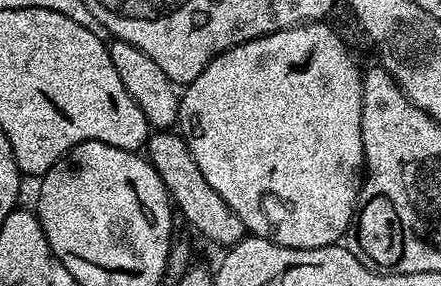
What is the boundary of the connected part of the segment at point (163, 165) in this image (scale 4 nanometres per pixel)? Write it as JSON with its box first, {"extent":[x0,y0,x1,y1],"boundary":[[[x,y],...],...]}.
{"extent":[144,131,248,250],"boundary":[[[155,131],[146,141],[144,152],[160,174],[166,191],[170,193],[173,207],[181,217],[183,214],[204,239],[219,244],[219,249],[225,250],[240,242],[248,234],[244,222],[240,222],[232,206],[228,206],[228,202],[224,202],[224,198],[220,198],[220,194],[216,194],[212,186],[208,186],[208,178],[200,174],[200,166],[196,166],[196,158],[192,158],[192,150],[188,150],[186,141],[177,131]]]}

